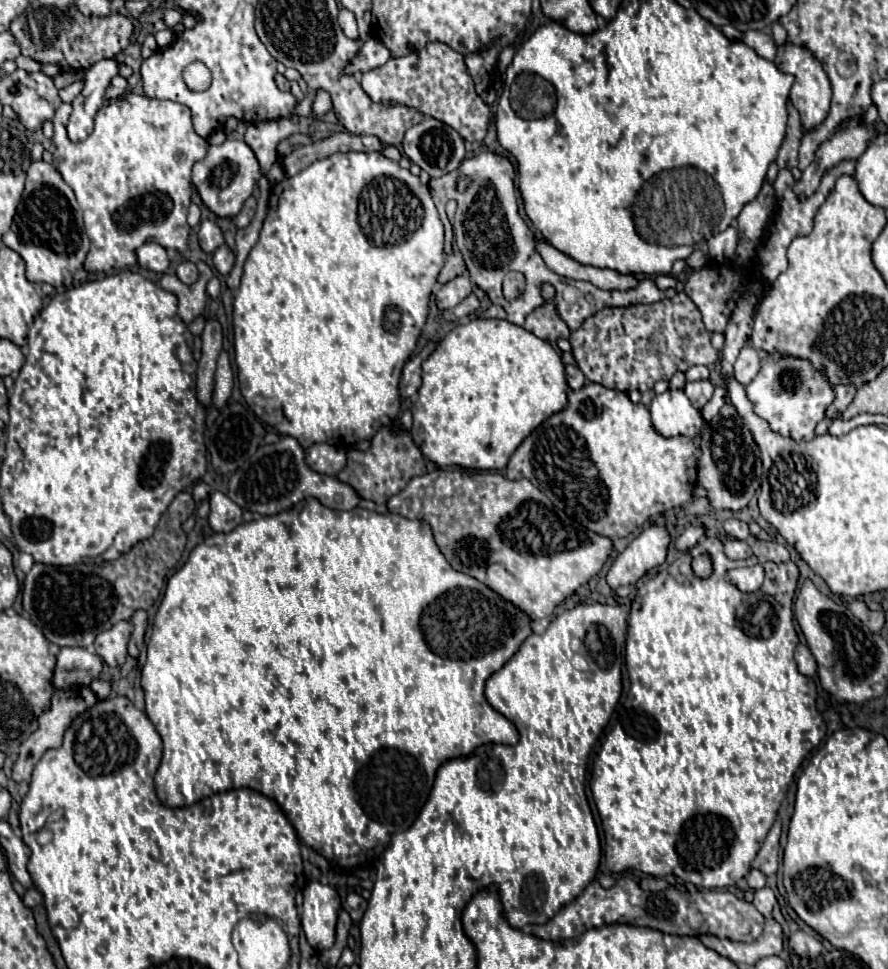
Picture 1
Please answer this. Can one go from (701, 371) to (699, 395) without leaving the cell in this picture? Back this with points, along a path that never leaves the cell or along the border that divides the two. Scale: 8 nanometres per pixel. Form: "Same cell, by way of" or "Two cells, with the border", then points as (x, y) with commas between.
Two cells, with the border (686, 383), (698, 382), (699, 380), (709, 379)

